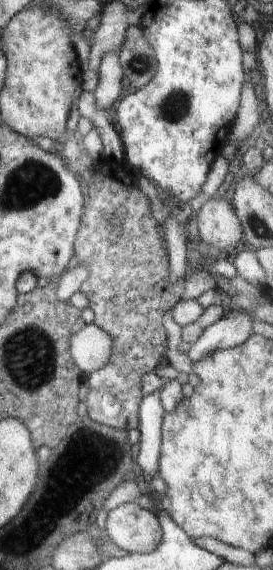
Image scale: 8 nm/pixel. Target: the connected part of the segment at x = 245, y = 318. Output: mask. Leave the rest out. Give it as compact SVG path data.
M231 310L217 321L207 327L201 337L195 341L193 347L186 351L192 364L201 361L207 353L217 349L232 348L245 343L253 335L253 322L256 320L243 310Z

